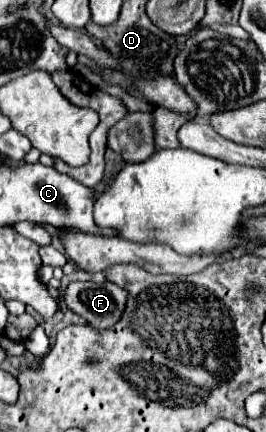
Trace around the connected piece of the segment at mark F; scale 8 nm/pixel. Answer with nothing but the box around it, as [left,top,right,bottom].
[62,281,128,329]

